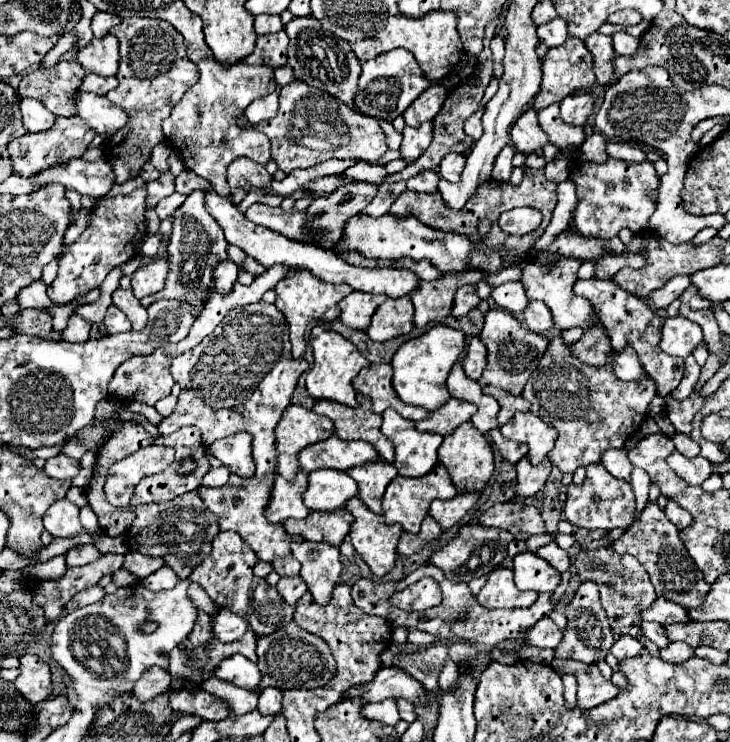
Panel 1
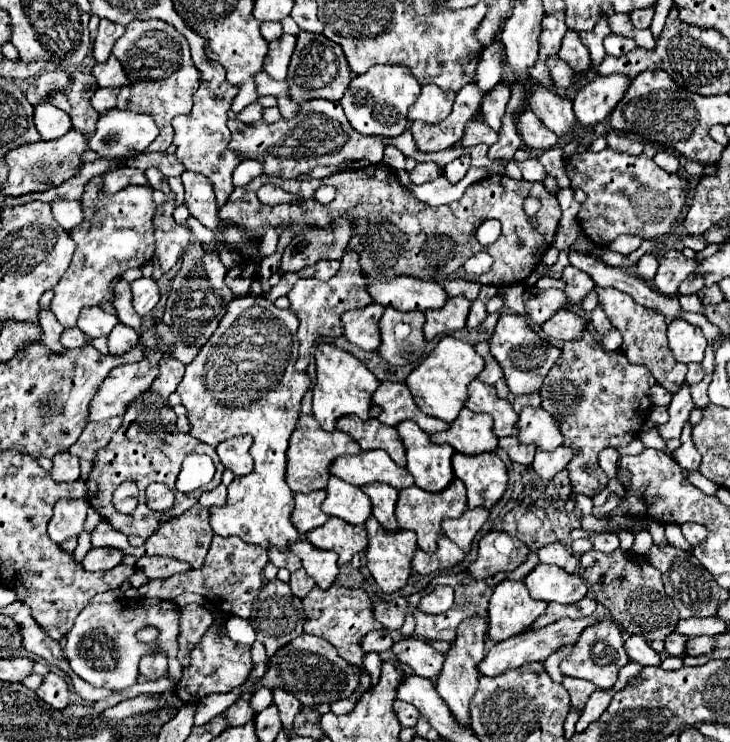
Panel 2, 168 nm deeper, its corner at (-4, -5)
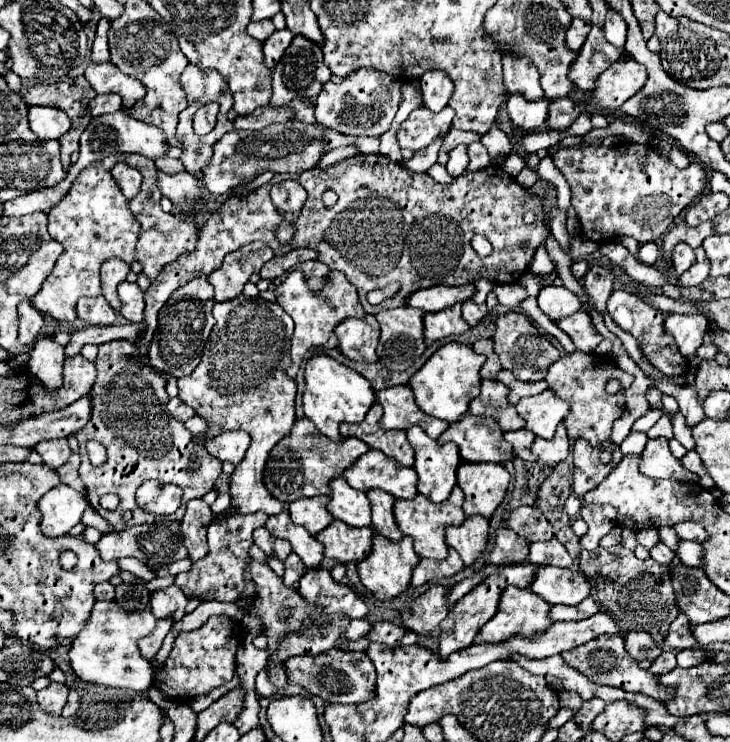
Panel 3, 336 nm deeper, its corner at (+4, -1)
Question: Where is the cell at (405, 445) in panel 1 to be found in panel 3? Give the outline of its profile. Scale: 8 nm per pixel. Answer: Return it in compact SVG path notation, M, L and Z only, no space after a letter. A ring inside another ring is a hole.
M421 427L407 429L407 437L415 449L419 493L433 503L447 501L451 489L457 485L457 467L461 465L459 447L455 443L439 445Z

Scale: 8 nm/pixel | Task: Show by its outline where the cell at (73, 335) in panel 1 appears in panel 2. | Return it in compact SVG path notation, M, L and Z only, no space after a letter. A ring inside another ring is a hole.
M85 307L77 319L77 327L89 337L89 339L95 339L95 337L101 337L101 335L109 335L111 329L119 323L117 315L111 315L111 313L105 313L103 309L99 307Z

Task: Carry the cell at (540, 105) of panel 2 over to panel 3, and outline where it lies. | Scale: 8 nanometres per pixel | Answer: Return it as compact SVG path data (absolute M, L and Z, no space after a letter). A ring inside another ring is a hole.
M503 53L503 75L509 93L521 93L525 99L543 99L539 87L539 71L527 57ZM513 57L513 59L511 59Z

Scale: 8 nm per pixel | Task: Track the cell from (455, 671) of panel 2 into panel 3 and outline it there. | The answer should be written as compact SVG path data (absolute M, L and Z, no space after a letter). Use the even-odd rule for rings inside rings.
M515 563L515 565L501 565L497 569L493 569L485 581L481 581L473 591L469 591L465 597L461 597L447 613L447 617L443 619L441 623L441 635L439 635L439 655L441 657L447 657L451 655L453 651L459 651L459 649L465 649L473 643L475 635L479 633L479 629L497 613L497 605L499 605L499 597L501 593L509 587L509 585L515 585L519 589L527 589L533 581L535 581L535 575L537 575L537 567L527 563Z

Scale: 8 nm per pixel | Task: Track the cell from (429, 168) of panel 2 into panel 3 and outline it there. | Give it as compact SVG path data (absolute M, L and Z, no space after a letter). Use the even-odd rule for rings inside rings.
M439 135L439 139L435 139L429 147L417 151L417 153L413 155L413 159L403 161L403 165L405 165L409 171L413 171L413 173L427 173L427 169L437 163L437 151L439 151L439 147L441 147L441 141L443 141L443 135Z

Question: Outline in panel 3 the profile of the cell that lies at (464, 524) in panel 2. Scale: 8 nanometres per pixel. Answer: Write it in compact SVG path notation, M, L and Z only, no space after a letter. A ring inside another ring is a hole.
M467 517L463 527L447 527L445 537L447 537L449 547L453 547L461 555L465 567L469 567L487 547L489 521L479 519L479 517L475 519Z

